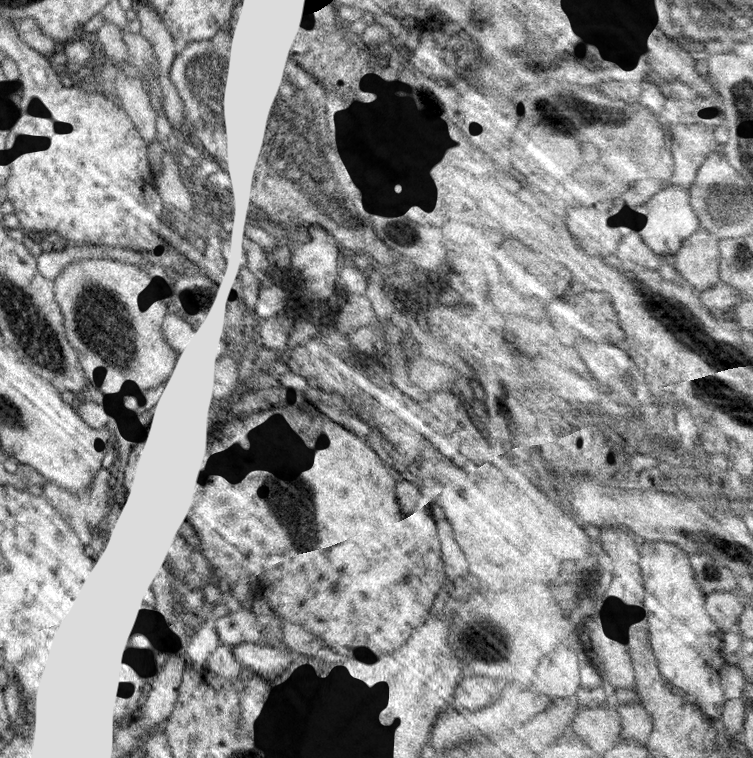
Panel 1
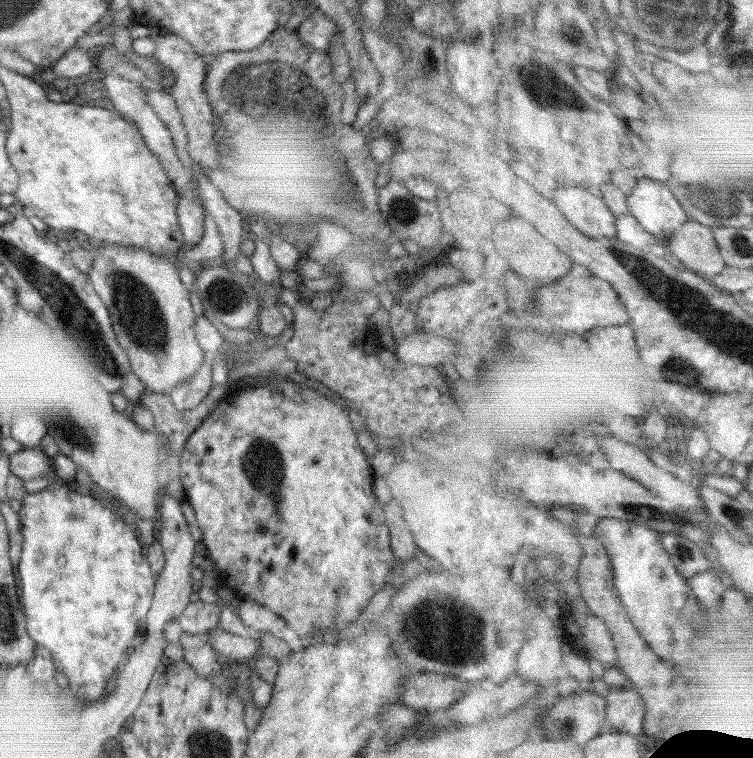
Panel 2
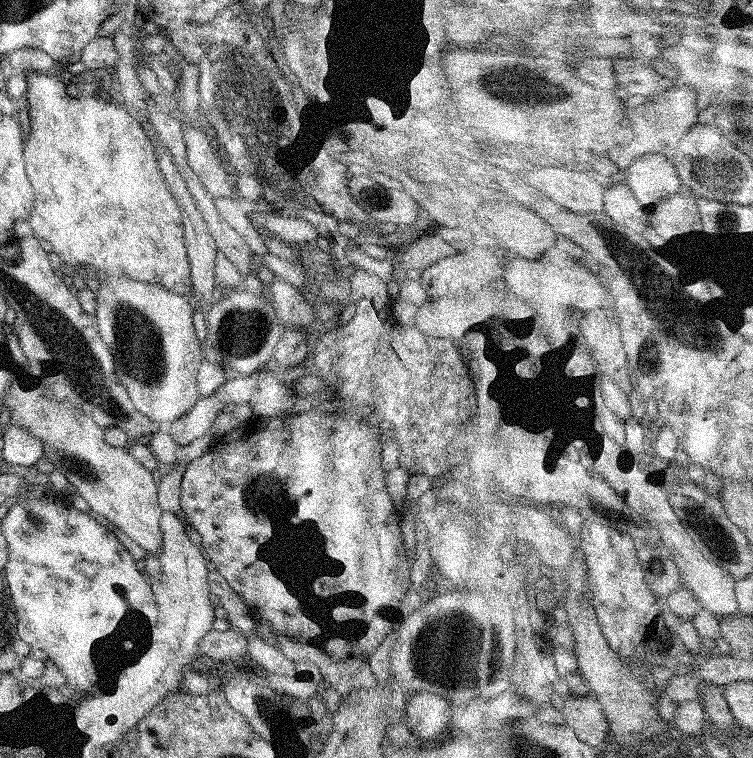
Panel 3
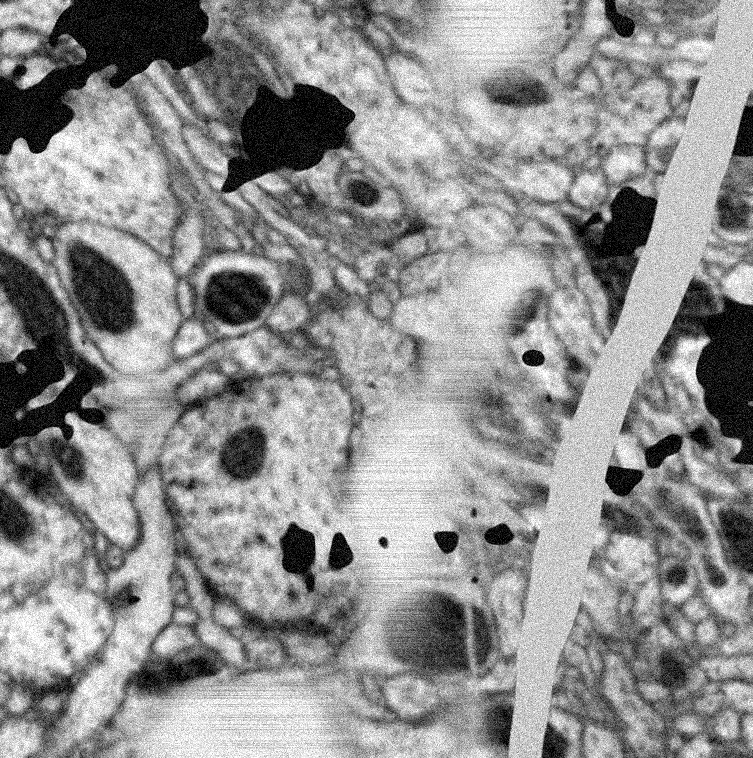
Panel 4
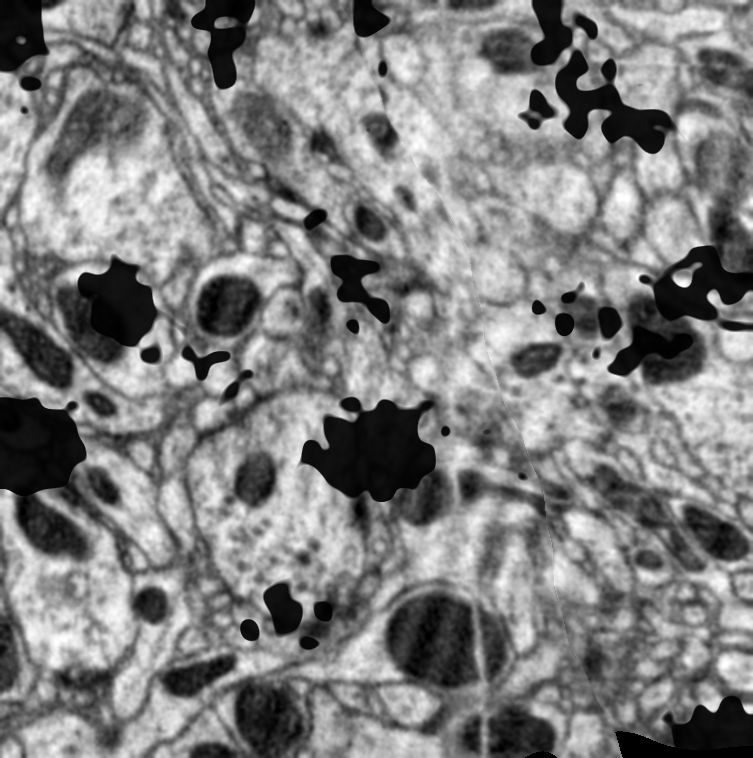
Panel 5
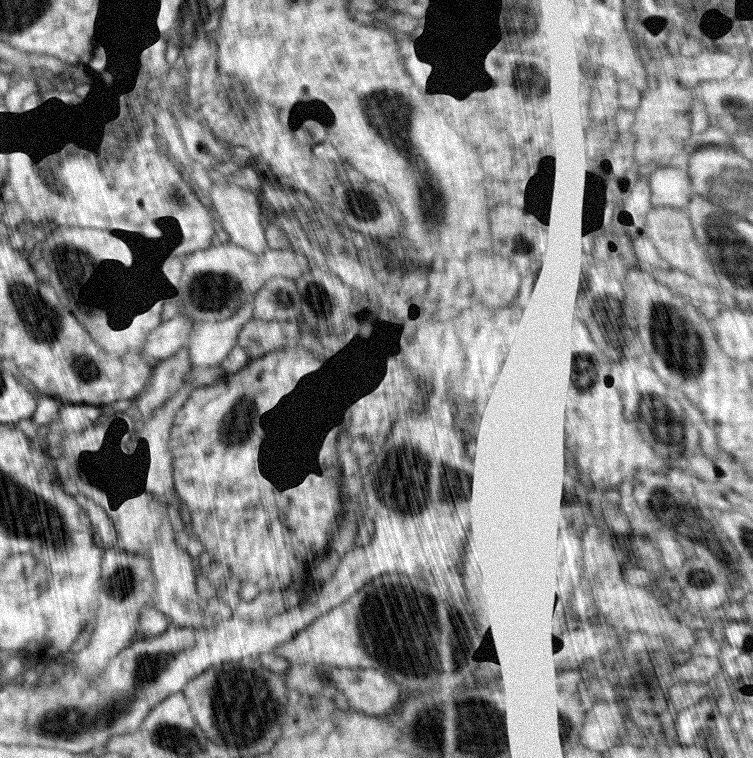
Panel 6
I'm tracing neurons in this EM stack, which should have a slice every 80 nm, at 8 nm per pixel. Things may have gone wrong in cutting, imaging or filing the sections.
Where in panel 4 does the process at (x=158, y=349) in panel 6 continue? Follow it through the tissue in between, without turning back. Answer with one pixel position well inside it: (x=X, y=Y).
(x=192, y=338)

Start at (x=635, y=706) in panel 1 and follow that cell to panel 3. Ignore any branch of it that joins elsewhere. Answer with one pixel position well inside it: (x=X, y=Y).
(x=585, y=721)

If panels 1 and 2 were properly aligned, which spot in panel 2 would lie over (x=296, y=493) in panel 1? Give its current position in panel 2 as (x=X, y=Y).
(x=270, y=468)

